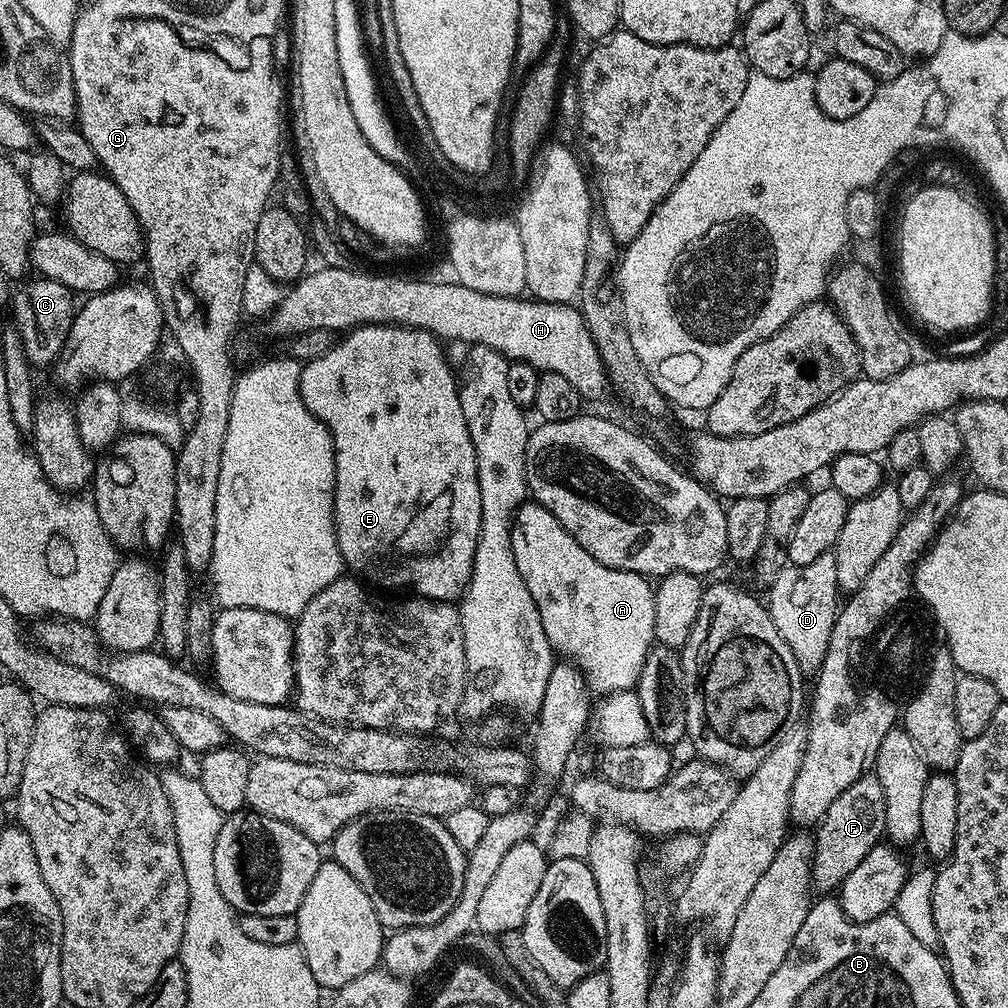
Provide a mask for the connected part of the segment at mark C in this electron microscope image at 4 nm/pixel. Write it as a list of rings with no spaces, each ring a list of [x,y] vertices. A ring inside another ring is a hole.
[[[43,278],[29,279],[20,289],[15,289],[10,300],[10,309],[16,315],[14,327],[22,338],[22,346],[26,358],[33,365],[55,365],[60,359],[60,352],[68,340],[70,326],[76,317],[77,305],[72,304],[74,294],[62,282],[54,282]]]

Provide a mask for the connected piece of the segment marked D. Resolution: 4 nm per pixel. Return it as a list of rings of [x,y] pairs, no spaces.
[[[835,551],[824,552],[809,564],[793,564],[781,568],[769,588],[772,589],[768,592],[766,607],[778,634],[782,634],[786,646],[790,646],[794,658],[800,663],[801,672],[819,672],[830,646],[830,634],[834,630],[838,611],[836,596],[841,595]]]

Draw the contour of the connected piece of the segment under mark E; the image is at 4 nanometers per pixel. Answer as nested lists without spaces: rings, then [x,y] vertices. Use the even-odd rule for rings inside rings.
[[[361,324],[358,328],[345,331],[337,339],[336,345],[326,350],[326,354],[322,354],[322,358],[307,361],[301,367],[300,397],[306,410],[310,410],[310,414],[317,416],[328,427],[328,432],[332,436],[332,448],[336,451],[334,518],[338,550],[344,559],[345,569],[361,577],[369,576],[364,578],[373,585],[381,584],[382,587],[388,588],[393,584],[396,588],[408,588],[404,590],[425,596],[427,600],[456,602],[463,597],[472,577],[482,526],[482,494],[478,490],[476,451],[474,442],[470,438],[470,430],[466,426],[466,418],[462,414],[458,380],[456,384],[456,376],[452,373],[452,368],[448,365],[448,360],[440,347],[442,347],[441,341],[431,332],[421,328],[406,328],[403,324]]]

